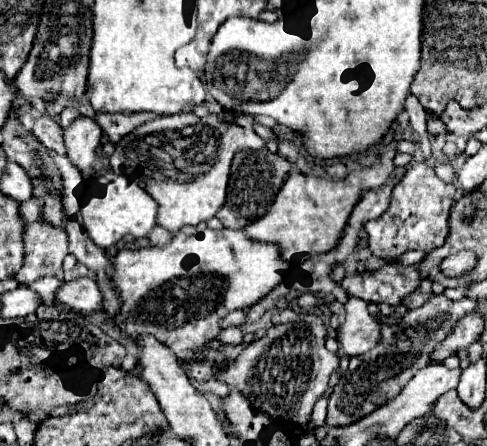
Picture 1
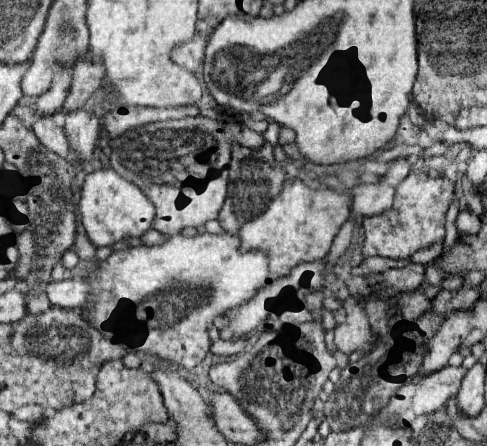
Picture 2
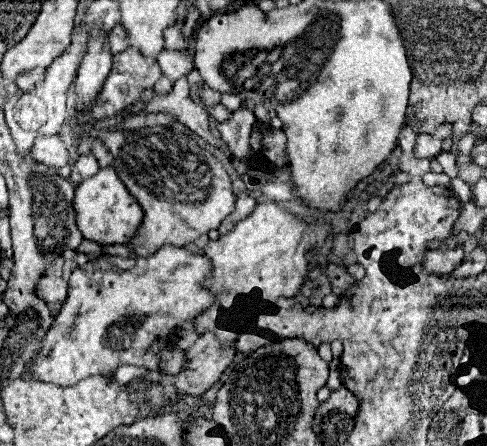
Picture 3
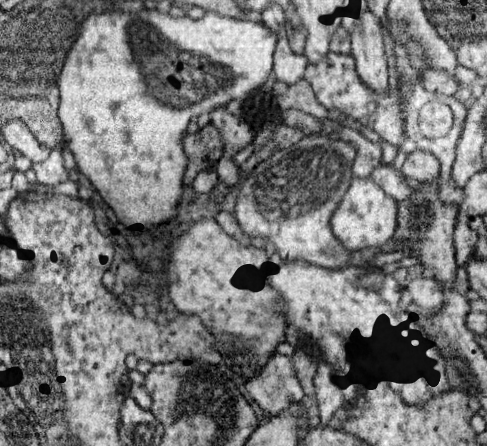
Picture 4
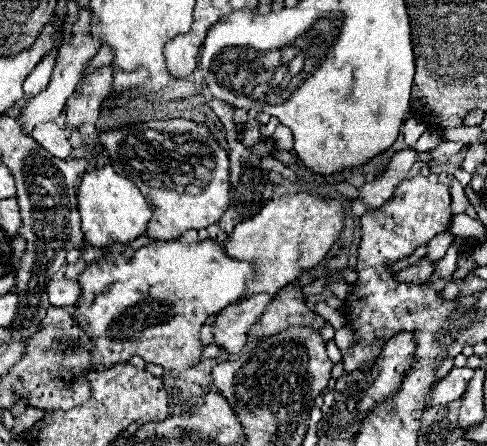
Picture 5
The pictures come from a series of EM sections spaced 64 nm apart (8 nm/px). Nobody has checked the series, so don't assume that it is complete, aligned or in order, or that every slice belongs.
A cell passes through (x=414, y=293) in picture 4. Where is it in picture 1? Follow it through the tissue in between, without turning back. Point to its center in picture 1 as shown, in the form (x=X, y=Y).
(x=83, y=295)

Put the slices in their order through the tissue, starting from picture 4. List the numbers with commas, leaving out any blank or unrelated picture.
4, 3, 5, 2, 1

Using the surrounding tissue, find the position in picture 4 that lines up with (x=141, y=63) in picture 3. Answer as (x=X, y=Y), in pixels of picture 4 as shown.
(x=324, y=70)

